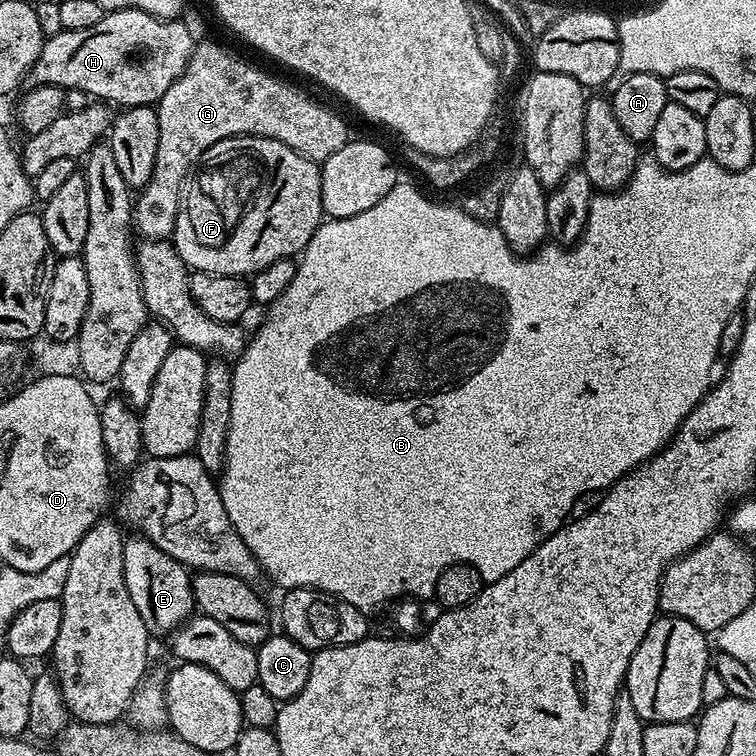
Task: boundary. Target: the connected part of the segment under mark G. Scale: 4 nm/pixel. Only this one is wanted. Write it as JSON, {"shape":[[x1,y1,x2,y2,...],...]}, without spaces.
{"shape":[[197,43,192,49,192,57,186,70,162,94,155,105,158,118,158,154,154,158,154,170,150,174,150,182,139,189,134,200,134,228,145,240,168,240,176,229,176,215,180,205,180,188,184,177,192,169,200,155,210,146,228,140,232,136,261,136,282,142,282,146,290,146,298,154,308,160,322,162,334,154,334,150,342,150,342,146,350,139,348,124,336,112,331,112,324,104,311,100,300,88,239,60,232,52,227,52,220,44]]}

